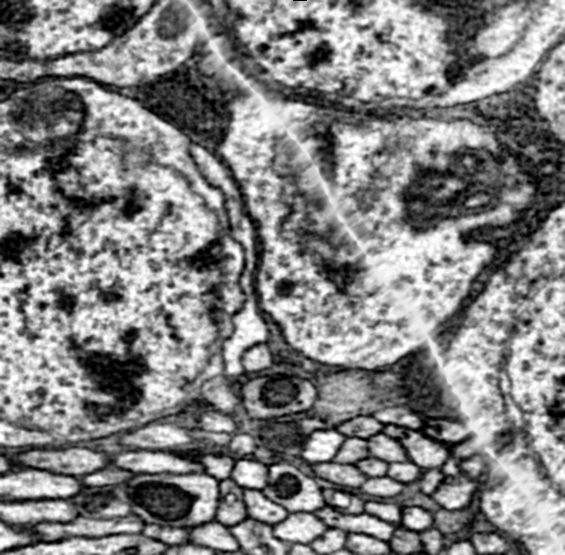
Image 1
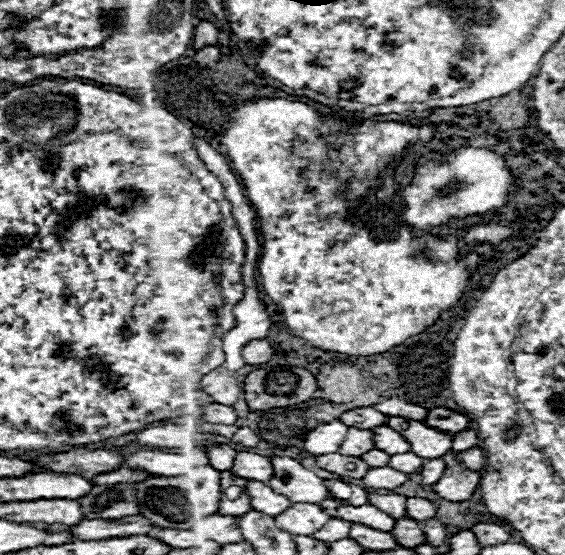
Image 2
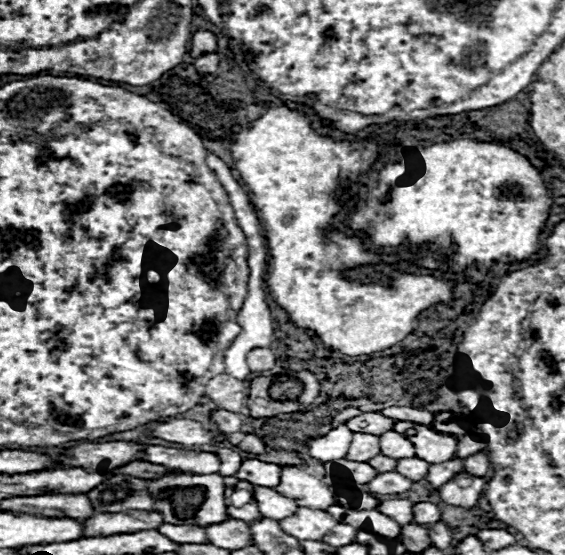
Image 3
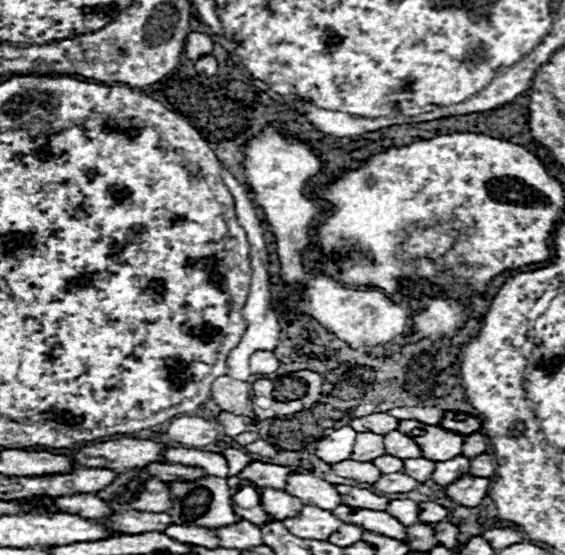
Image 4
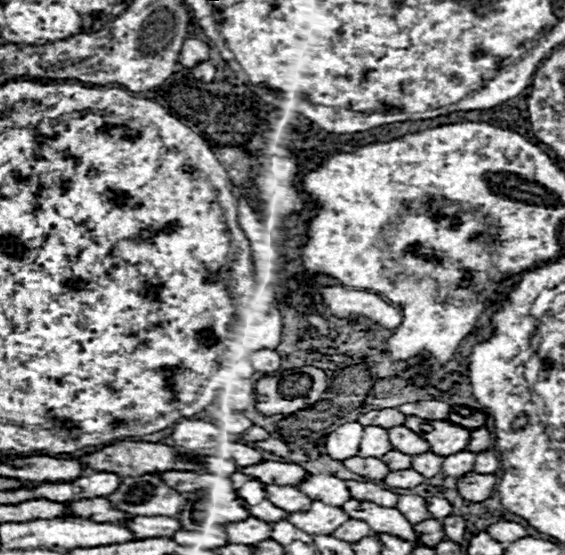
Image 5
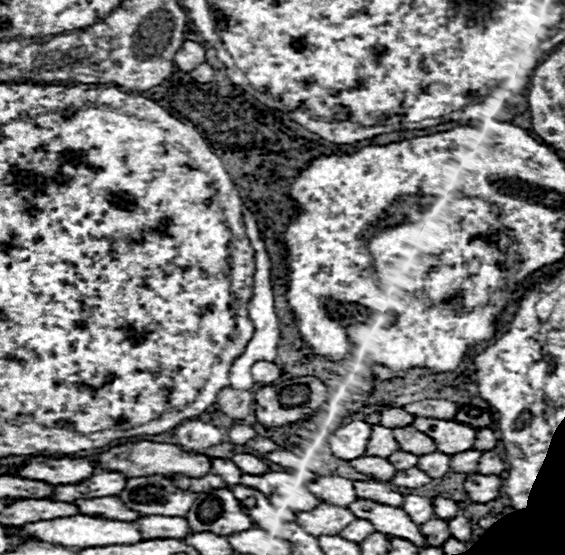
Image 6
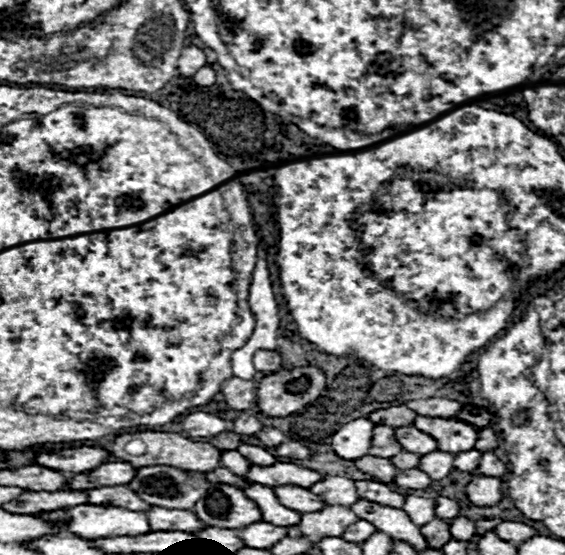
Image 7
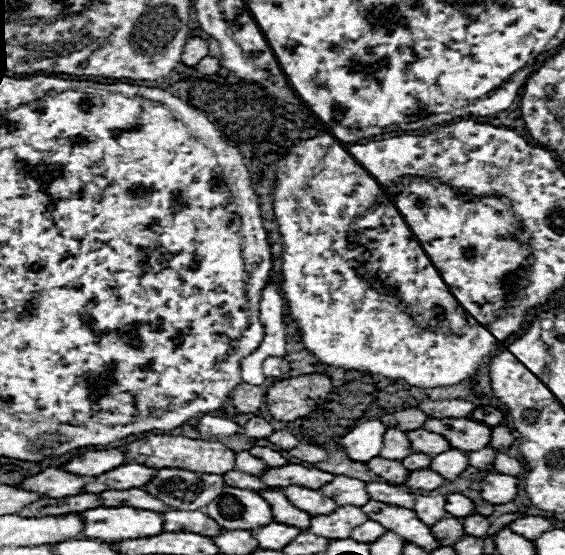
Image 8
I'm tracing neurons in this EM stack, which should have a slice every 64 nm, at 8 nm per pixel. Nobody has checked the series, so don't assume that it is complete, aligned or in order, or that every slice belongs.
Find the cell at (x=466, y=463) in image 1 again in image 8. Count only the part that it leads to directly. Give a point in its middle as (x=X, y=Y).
(x=509, y=466)

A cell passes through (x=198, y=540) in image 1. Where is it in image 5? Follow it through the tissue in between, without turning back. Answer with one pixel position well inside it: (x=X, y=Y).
(x=252, y=531)

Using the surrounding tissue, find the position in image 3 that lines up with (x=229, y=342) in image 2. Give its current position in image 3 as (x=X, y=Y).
(x=229, y=347)

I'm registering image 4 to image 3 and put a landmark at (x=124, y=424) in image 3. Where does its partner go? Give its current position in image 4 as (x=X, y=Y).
(x=124, y=424)

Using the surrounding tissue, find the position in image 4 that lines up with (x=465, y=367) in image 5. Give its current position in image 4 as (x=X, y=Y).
(x=464, y=372)

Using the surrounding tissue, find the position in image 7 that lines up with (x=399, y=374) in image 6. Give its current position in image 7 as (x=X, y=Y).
(x=395, y=370)

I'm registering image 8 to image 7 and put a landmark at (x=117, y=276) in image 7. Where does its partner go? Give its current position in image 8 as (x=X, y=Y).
(x=125, y=281)

